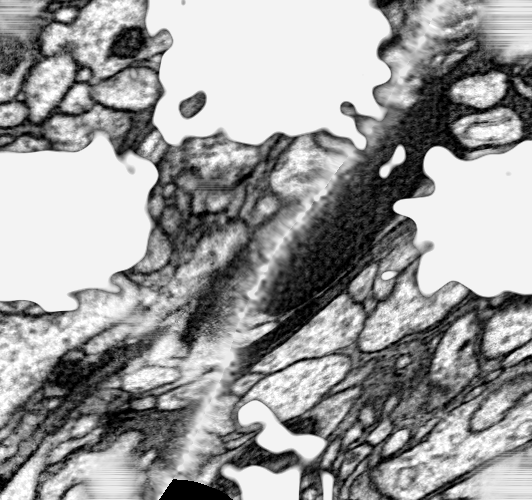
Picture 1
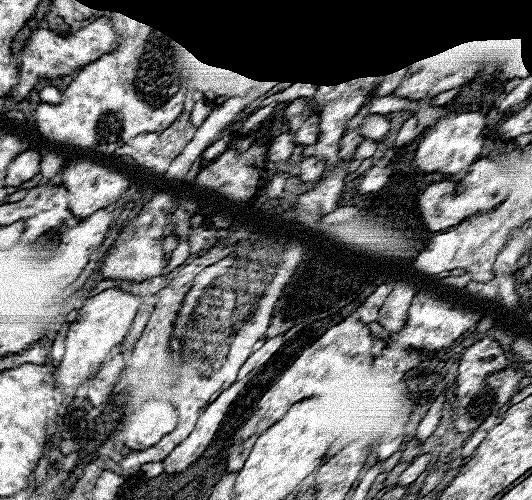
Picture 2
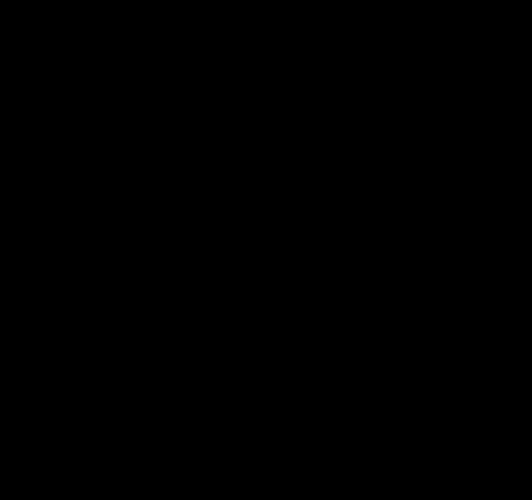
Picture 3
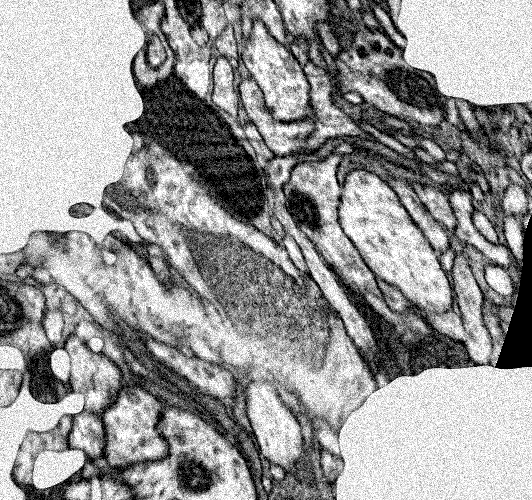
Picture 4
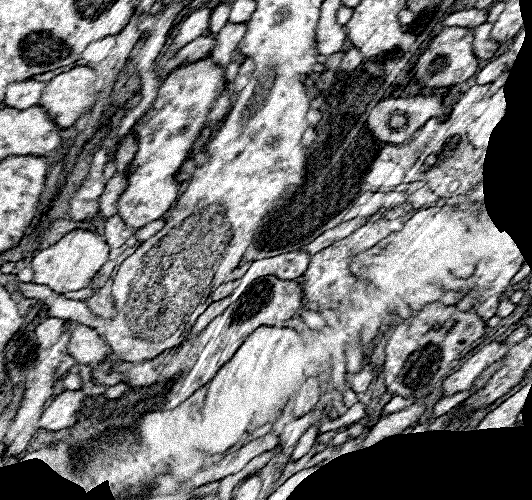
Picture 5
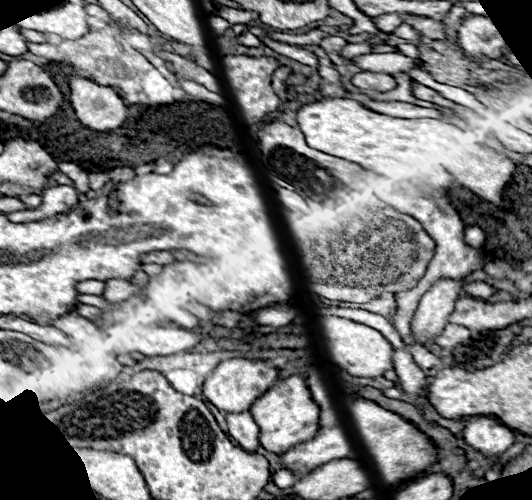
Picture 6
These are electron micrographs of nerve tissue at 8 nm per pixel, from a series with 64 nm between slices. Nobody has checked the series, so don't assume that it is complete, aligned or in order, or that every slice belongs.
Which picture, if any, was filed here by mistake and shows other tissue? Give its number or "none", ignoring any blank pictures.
none

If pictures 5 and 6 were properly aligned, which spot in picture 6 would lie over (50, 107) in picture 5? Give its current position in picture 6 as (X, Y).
(252, 404)

